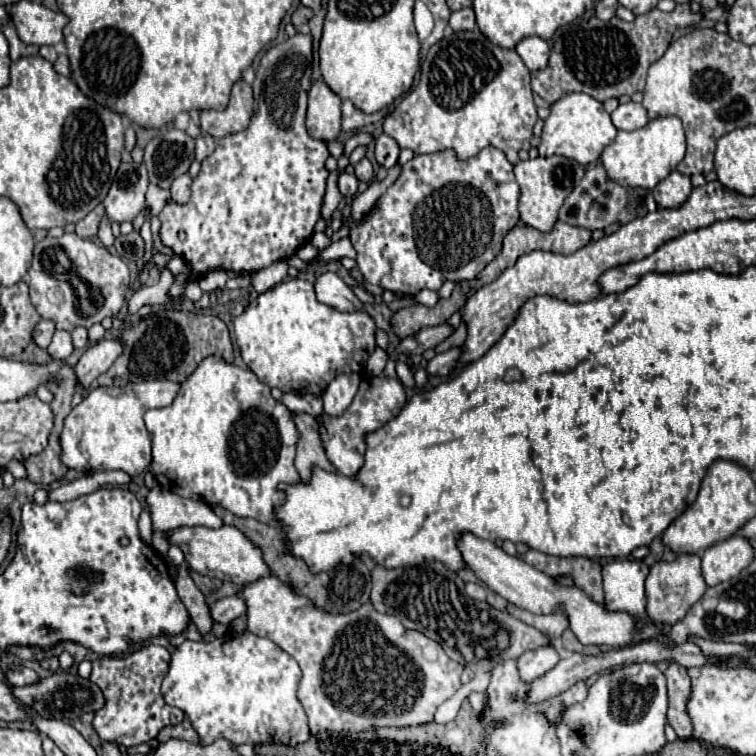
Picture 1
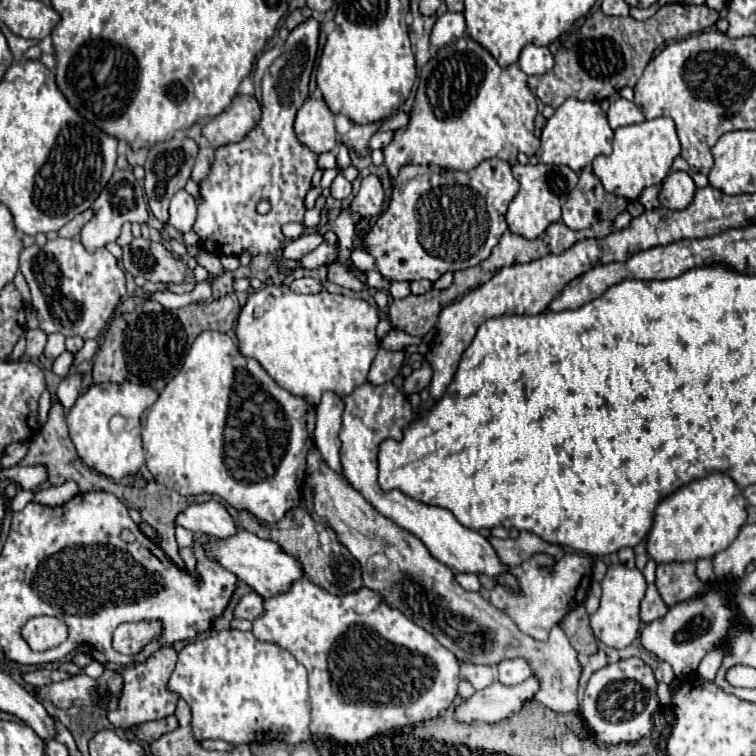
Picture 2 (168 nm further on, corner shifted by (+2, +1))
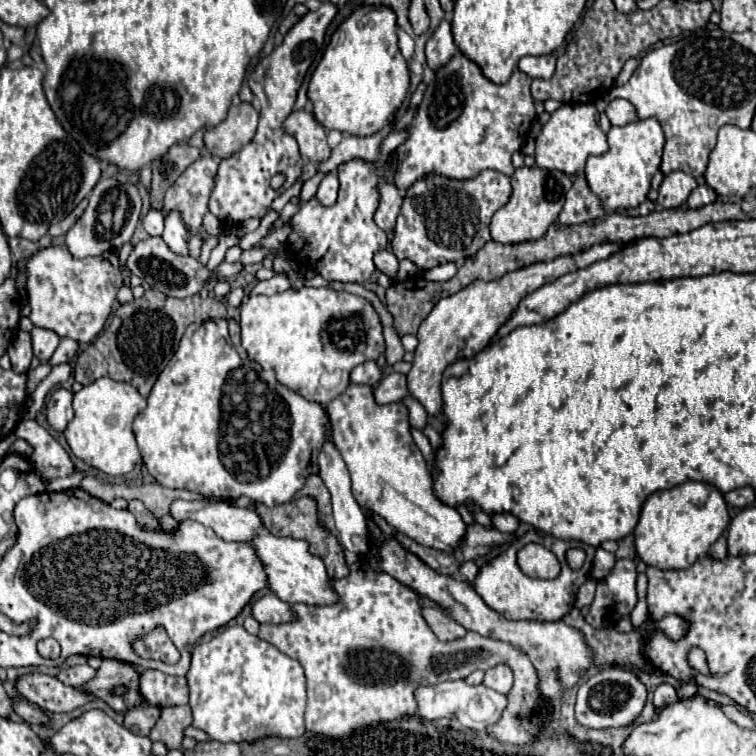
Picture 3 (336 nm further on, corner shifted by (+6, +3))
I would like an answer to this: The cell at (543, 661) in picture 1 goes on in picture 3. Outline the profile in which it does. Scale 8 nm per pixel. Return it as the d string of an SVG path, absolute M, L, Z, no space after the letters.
M499 664L491 670L485 672L485 678L483 678L483 684L487 688L493 688L495 692L499 694L507 694L511 690L511 684L513 684L513 676L511 676L511 670L505 666L505 664Z

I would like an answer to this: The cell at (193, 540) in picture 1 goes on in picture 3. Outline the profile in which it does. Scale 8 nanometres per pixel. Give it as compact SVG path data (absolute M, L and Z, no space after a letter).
M263 530L251 544L257 548L259 558L267 568L269 588L281 600L287 600L289 604L309 604L309 606L327 606L339 600L339 594L331 588L331 578L327 576L323 558L311 554L309 544L305 540L279 538Z

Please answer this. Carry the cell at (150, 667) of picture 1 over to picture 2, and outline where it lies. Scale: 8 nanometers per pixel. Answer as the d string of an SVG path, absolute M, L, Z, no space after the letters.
M163 646L159 650L153 652L153 656L149 656L145 662L133 662L127 668L121 670L123 676L123 690L119 696L119 704L115 710L107 712L109 722L115 728L137 728L145 722L153 722L153 720L163 720L167 716L171 716L175 712L175 704L179 700L177 694L171 694L167 690L167 678L171 676L171 670L175 668L177 662L177 652L171 646Z

